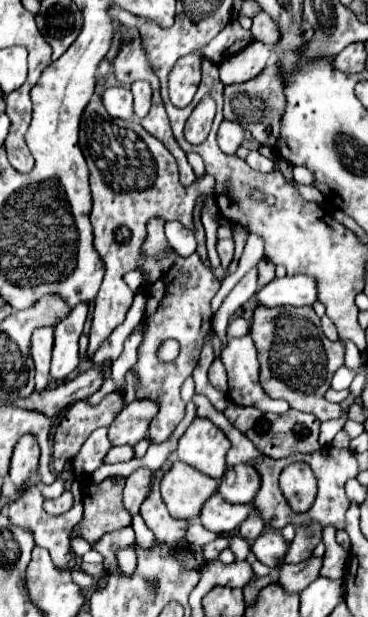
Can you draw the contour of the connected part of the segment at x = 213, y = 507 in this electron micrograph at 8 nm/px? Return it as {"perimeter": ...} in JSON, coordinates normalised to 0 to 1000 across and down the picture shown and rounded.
{"perimeter":[[[582,799],[554,815],[543,828],[543,844],[565,861],[630,864],[679,835],[679,828],[685,828],[685,818],[625,818],[625,815],[609,815],[598,802]]]}

